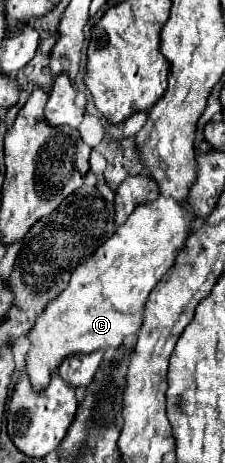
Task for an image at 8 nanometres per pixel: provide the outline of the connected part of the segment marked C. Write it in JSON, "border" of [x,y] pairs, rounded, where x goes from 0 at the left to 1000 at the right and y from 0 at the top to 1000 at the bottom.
{"border":[[[702,425],[684,438],[658,443],[613,443],[604,456],[569,469],[569,477],[516,495],[516,503],[427,538],[427,546],[373,564],[338,585],[320,590],[320,603],[302,620],[249,641],[213,663],[160,685],[160,698],[142,715],[124,719],[133,732],[133,754],[116,762],[116,810],[142,827],[142,844],[196,844],[204,832],[222,827],[222,810],[258,788],[311,771],[311,767],[356,767],[356,762],[409,762],[409,758],[471,758],[471,754],[516,754],[551,728],[604,724],[631,702],[631,680],[640,680],[640,659],[667,637],[667,629],[702,616],[720,594],[773,572],[782,551],[800,546],[844,486],[862,477],[862,460],[844,456],[836,443],[782,438],[764,425]]]}

